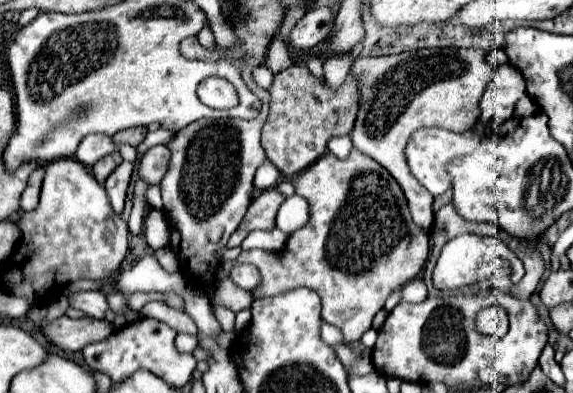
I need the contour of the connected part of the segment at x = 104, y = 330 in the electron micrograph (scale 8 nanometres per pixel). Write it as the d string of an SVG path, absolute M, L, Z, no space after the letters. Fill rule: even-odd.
M66 315L44 329L44 337L66 351L82 351L84 345L104 341L110 333L114 333L114 325L104 319L70 319Z

